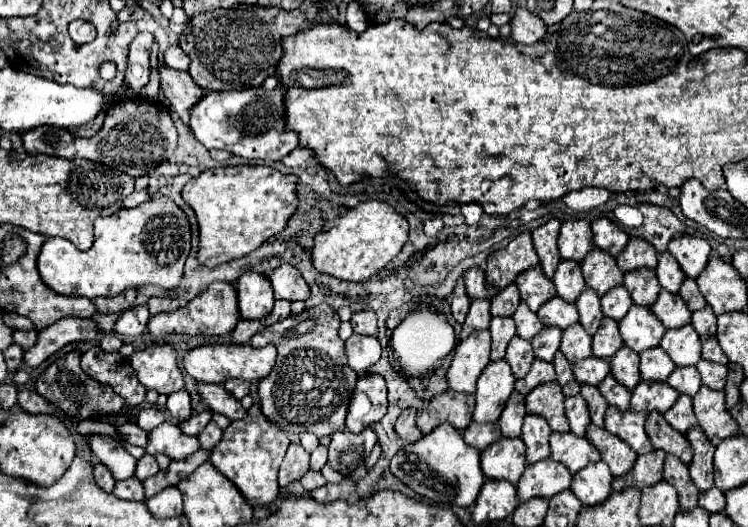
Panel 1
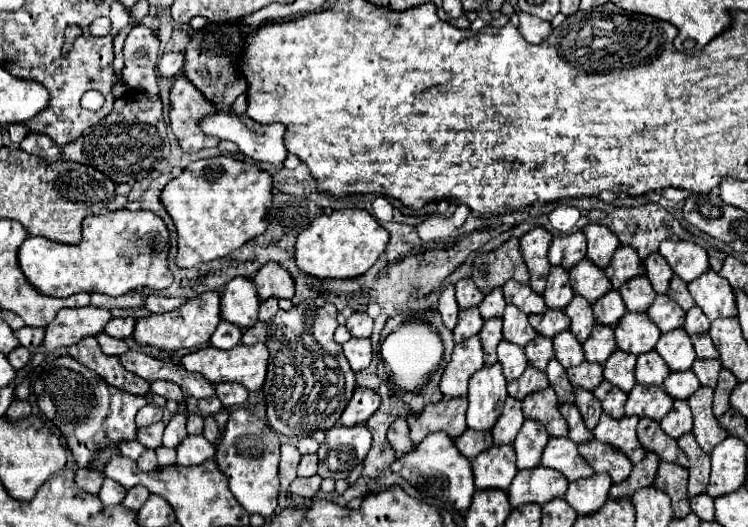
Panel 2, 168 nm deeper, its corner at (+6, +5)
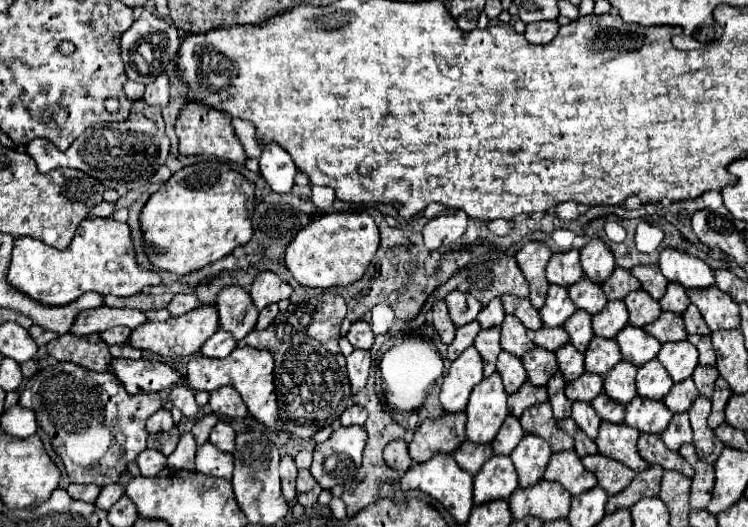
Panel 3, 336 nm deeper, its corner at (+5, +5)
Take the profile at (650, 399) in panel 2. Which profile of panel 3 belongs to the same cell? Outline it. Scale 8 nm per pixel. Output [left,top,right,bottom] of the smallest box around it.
[624,395,672,433]

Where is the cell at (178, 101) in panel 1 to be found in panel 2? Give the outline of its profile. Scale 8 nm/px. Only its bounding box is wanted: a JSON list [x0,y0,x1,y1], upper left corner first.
[171,77,219,151]

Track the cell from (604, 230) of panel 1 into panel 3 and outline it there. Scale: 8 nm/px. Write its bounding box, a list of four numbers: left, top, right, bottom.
[580,237,614,283]

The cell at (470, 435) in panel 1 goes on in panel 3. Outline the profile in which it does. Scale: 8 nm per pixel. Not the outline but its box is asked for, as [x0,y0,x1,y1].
[454,441,492,475]

